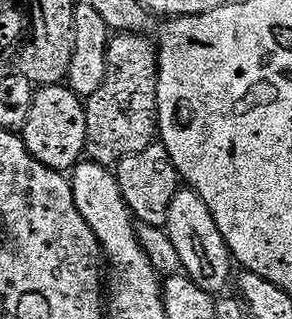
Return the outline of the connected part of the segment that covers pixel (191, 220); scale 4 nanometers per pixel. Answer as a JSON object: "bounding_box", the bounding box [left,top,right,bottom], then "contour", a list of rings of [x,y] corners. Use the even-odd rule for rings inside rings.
{"bounding_box":[163,191,229,293],"contour":[[[176,191],[170,201],[169,214],[164,219],[163,227],[171,237],[171,245],[175,245],[175,253],[179,253],[182,272],[189,276],[191,282],[210,293],[223,290],[229,279],[229,247],[223,241],[223,233],[219,233],[219,225],[215,225],[215,217],[211,217],[207,205],[196,191]]]}

